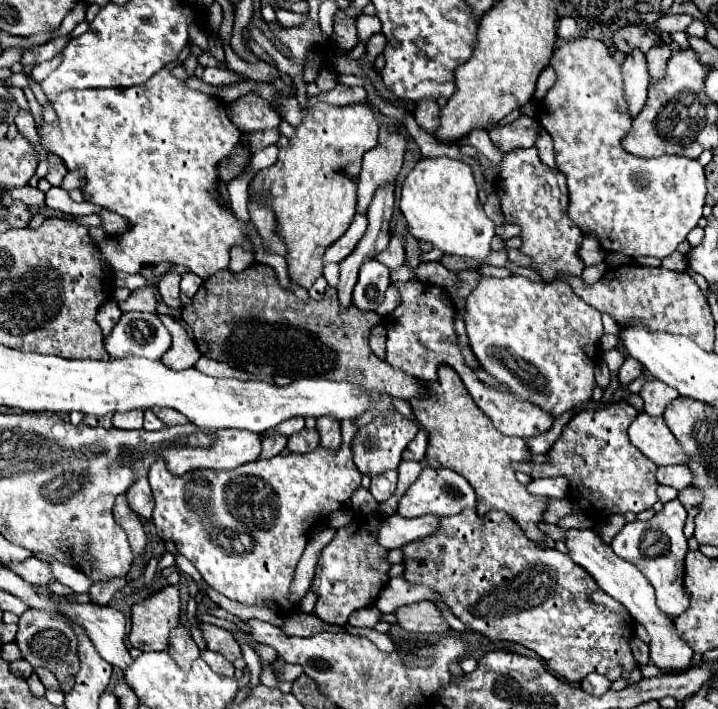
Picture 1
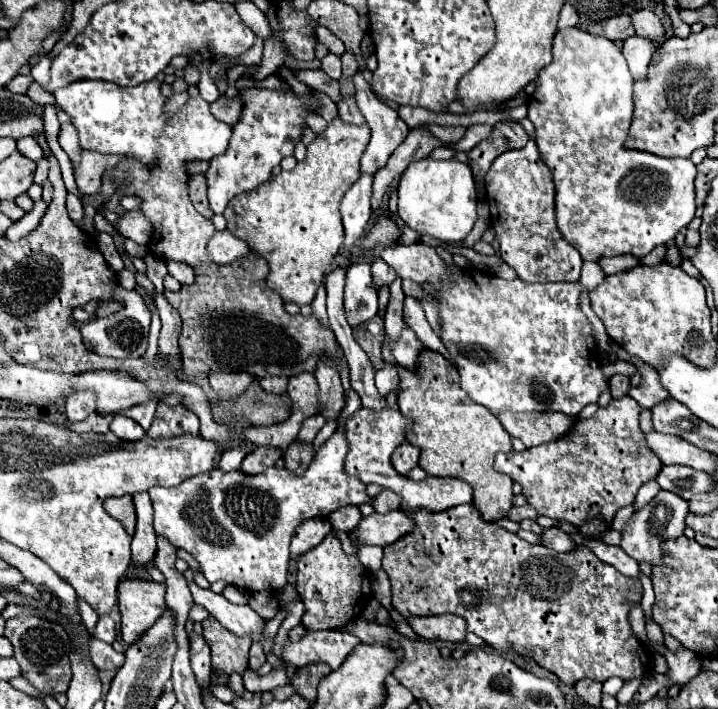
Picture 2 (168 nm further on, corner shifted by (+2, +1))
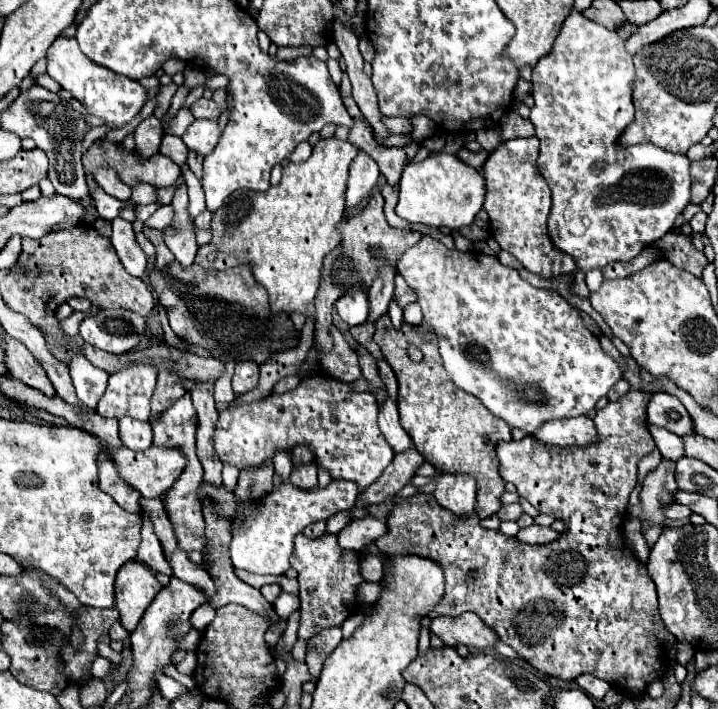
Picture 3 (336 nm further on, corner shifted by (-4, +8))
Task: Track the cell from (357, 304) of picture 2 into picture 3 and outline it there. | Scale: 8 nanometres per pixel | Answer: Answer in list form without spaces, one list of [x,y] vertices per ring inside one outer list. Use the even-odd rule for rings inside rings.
[[[358,290],[354,294],[346,294],[338,298],[336,302],[338,316],[348,324],[348,326],[358,326],[366,322],[368,316],[368,298],[364,290]]]

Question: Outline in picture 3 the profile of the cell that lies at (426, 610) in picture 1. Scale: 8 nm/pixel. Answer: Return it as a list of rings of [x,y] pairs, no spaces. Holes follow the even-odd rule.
[[[466,612],[460,618],[434,618],[430,630],[452,648],[464,644],[468,648],[492,650],[498,640],[496,632],[472,612]]]

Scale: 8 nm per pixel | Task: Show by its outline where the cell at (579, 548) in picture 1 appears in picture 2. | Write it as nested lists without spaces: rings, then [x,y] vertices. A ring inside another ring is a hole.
[[[552,527],[552,529],[544,531],[542,539],[544,539],[546,547],[552,547],[558,553],[570,553],[570,551],[574,551],[578,547],[574,543],[574,539],[566,531],[562,531],[560,527]]]

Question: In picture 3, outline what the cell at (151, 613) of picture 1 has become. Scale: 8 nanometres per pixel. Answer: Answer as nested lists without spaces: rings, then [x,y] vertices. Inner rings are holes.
[[[138,560],[126,562],[116,576],[114,608],[120,612],[120,624],[132,632],[144,610],[160,592],[160,582],[154,572]]]

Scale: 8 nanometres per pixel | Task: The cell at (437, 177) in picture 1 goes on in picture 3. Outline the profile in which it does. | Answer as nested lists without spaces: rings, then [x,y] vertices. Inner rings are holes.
[[[440,152],[428,156],[422,162],[410,162],[404,168],[396,214],[412,224],[426,224],[436,228],[446,226],[450,230],[458,230],[472,224],[474,216],[484,204],[484,194],[484,178],[476,168],[464,164],[452,154]]]

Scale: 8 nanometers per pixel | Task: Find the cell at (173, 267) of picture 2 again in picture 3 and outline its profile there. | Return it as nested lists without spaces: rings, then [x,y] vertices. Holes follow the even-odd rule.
[[[186,184],[176,190],[170,206],[174,208],[174,222],[162,230],[164,244],[170,248],[170,252],[176,256],[176,260],[182,266],[190,266],[190,264],[194,264],[198,244],[196,244],[192,216],[188,214]]]

